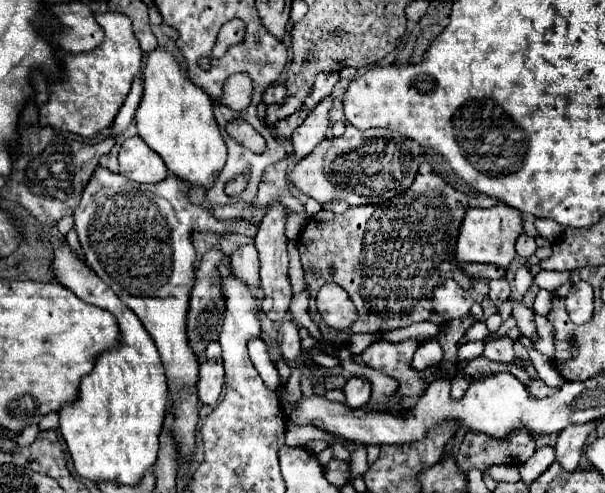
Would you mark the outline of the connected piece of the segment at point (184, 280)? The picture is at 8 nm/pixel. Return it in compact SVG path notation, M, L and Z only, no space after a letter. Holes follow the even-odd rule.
M98 167L74 211L74 223L86 263L138 315L138 319L142 319L142 325L158 347L172 397L172 439L184 471L188 471L196 453L196 425L200 419L200 399L196 395L200 355L188 347L188 333L184 331L188 299L196 279L192 233L212 231L226 235L232 233L234 225L242 223L242 219L216 219L210 209L190 201L190 191L192 185L176 175L170 175L156 185L140 185L128 181L120 173ZM164 203L170 205L170 213L164 209Z

